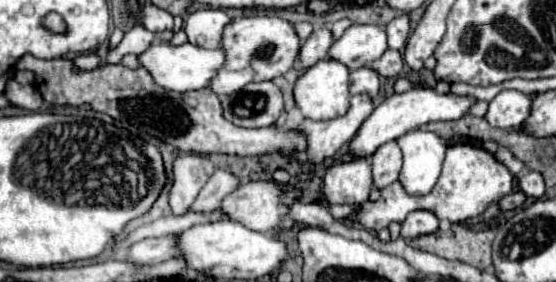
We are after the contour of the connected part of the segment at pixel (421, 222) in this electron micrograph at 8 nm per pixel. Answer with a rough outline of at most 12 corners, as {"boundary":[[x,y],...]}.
{"boundary":[[414,210],[402,222],[402,236],[436,232],[434,212]]}

